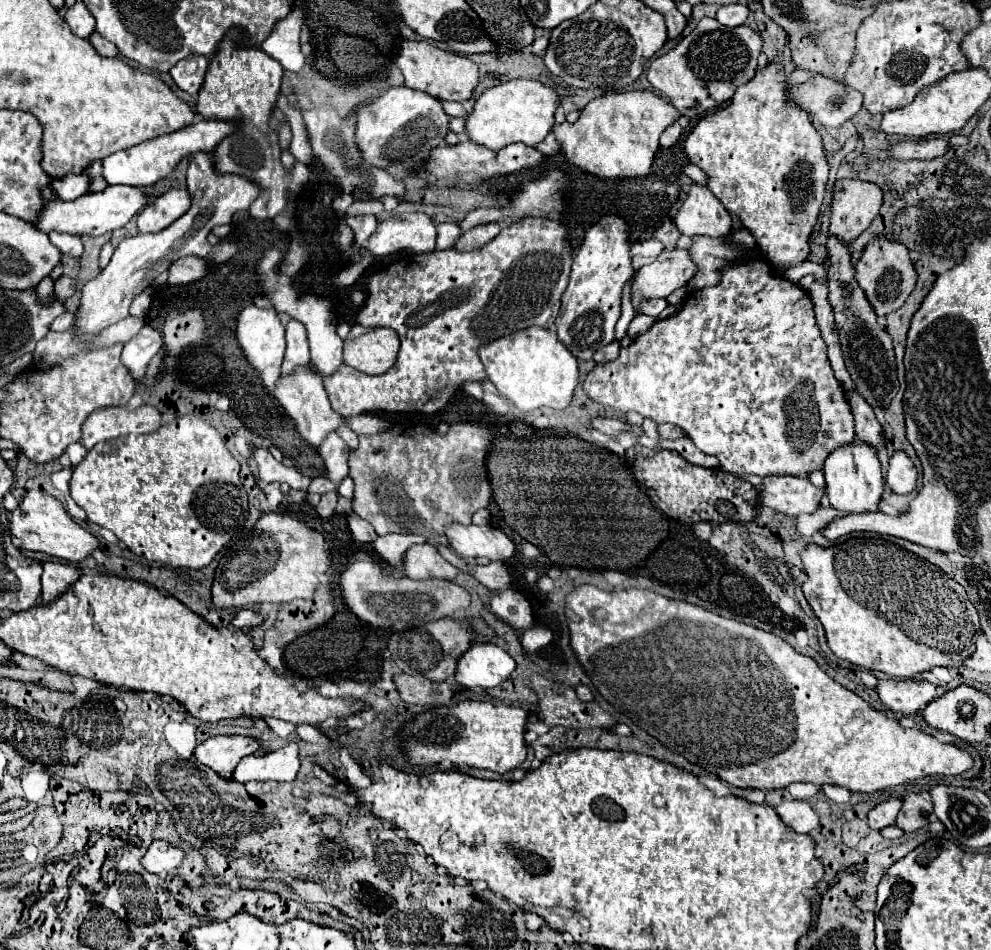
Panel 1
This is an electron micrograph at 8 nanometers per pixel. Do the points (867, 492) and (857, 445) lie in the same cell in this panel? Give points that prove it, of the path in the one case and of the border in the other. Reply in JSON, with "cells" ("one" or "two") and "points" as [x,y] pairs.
{"cells":"one","points":[[860,480]]}

